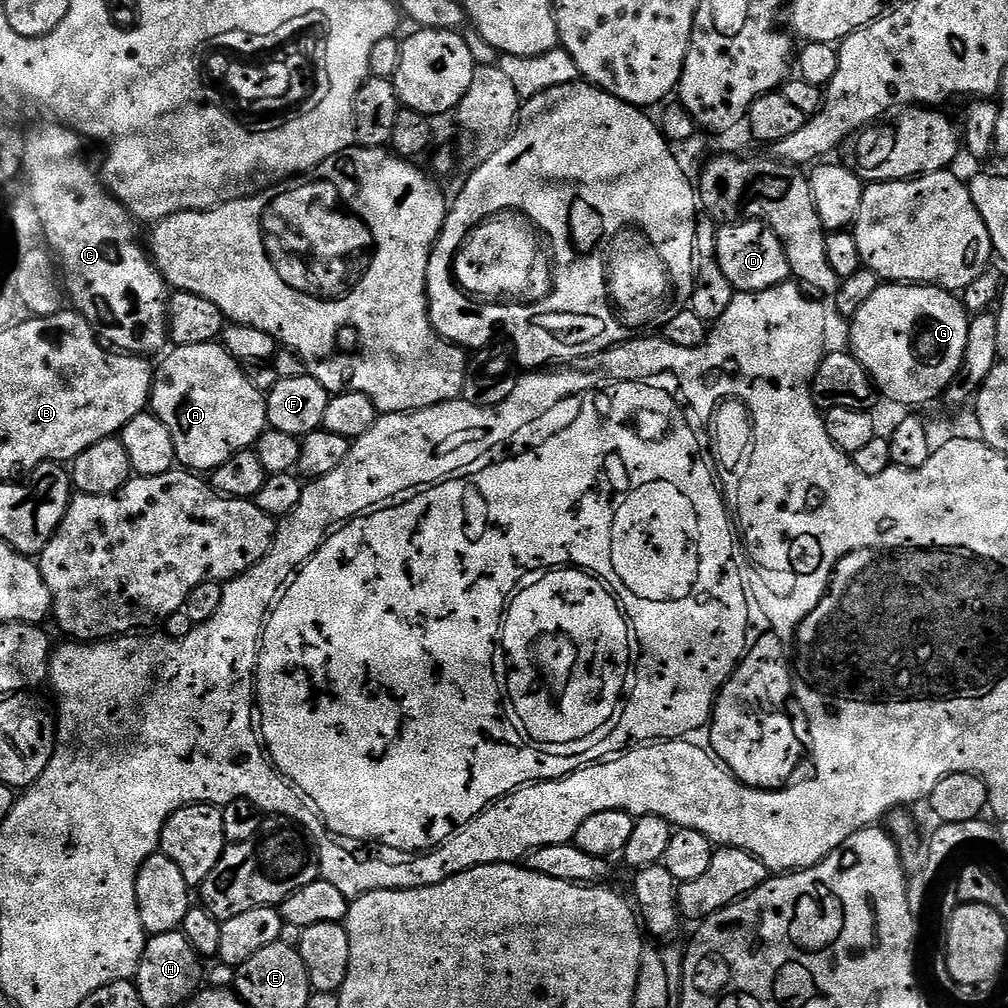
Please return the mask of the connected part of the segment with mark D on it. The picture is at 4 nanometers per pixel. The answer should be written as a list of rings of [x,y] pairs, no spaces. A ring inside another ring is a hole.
[[[741,220],[739,224],[721,224],[716,229],[718,266],[726,274],[726,282],[736,292],[761,292],[789,283],[792,267],[782,242],[760,220]]]

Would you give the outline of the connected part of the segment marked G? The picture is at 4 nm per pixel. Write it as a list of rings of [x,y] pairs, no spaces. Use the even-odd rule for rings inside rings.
[[[884,282],[874,294],[870,294],[870,299],[863,304],[862,310],[858,310],[856,316],[851,317],[852,324],[852,345],[850,351],[856,357],[856,361],[868,372],[868,377],[876,385],[879,395],[888,400],[893,400],[896,404],[928,404],[932,399],[939,397],[950,386],[950,382],[958,374],[962,366],[962,358],[966,354],[966,334],[968,333],[968,321],[970,316],[953,293],[945,292],[943,288],[929,286],[927,284],[901,284],[899,282]]]

